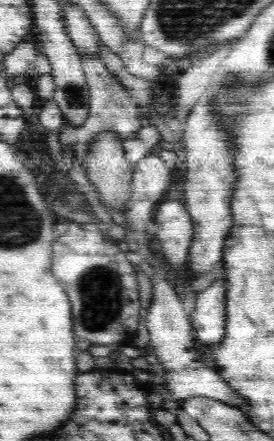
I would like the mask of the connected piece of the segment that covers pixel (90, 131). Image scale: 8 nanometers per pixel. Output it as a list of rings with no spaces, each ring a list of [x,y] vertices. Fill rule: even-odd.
[[[90,61],[81,64],[85,73],[89,94],[91,97],[89,103],[88,117],[83,121],[81,126],[63,127],[60,129],[58,138],[61,144],[76,145],[76,143],[86,143],[98,131],[108,127],[114,128],[124,139],[132,137],[135,132],[142,128],[140,121],[139,106],[134,102],[132,96],[127,95],[127,90],[119,83],[116,76],[108,72],[106,65],[102,62]]]

